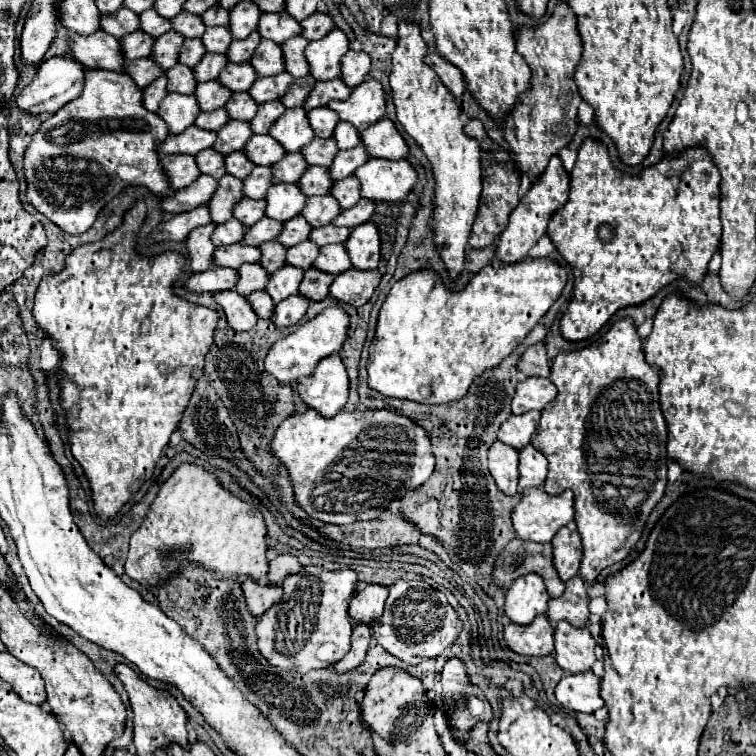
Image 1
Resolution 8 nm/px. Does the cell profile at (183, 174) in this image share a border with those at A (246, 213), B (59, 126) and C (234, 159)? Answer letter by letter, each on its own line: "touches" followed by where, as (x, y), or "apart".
A: apart
B: touches (165, 172)
C: apart

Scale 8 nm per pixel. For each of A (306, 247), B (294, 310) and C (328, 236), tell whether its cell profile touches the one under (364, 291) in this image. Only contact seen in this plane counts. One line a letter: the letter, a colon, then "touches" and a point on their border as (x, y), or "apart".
A: apart
B: apart
C: apart

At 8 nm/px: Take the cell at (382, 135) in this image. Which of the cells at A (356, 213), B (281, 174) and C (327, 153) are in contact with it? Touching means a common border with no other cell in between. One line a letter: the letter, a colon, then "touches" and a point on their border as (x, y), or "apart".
A: apart
B: apart
C: apart

